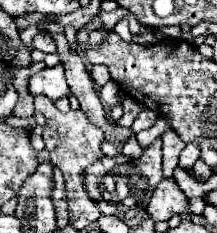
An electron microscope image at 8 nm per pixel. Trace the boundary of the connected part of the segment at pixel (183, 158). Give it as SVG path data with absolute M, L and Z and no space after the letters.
M186 144L179 156L178 168L182 168L182 170L190 169L199 158L200 148L198 148L198 144Z

